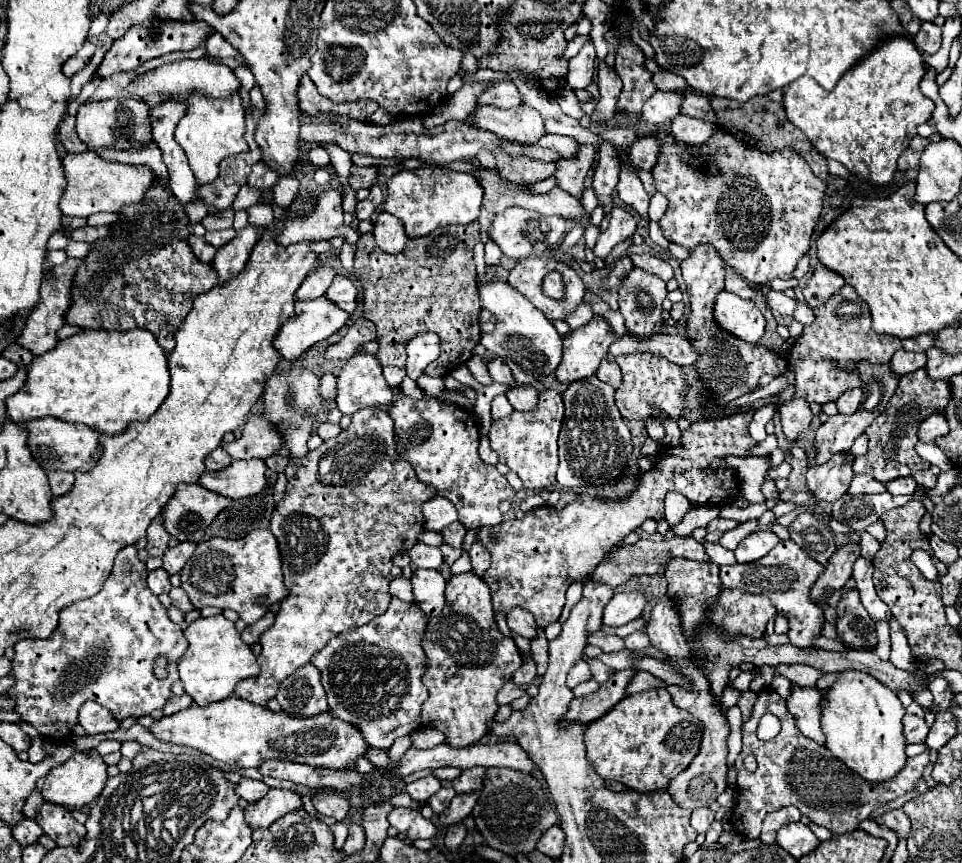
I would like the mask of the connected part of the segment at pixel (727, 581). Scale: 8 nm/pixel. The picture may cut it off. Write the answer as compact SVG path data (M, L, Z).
M791 539L779 541L769 555L765 555L761 561L745 563L745 565L731 565L721 567L721 581L723 587L735 589L741 587L755 595L765 595L773 601L779 613L785 615L789 623L789 641L797 647L811 647L811 641L820 636L822 625L825 622L823 610L813 603L809 597L809 589L813 587L813 581L825 571L825 565L811 559L801 547L797 547Z

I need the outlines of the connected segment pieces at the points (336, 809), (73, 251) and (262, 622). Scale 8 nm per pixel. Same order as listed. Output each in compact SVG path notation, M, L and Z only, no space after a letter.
M319 793L319 795L313 795L311 801L321 815L335 817L337 821L345 819L345 815L349 811L349 801L337 793Z
M71 241L71 243L65 247L65 255L67 255L69 259L83 259L87 253L89 253L89 245L87 245L87 243L75 243L75 241Z
M267 611L257 623L253 623L253 625L247 625L245 629L243 629L243 633L241 633L241 637L243 637L243 641L247 643L247 645L253 645L253 643L257 643L259 641L259 637L261 637L261 633L265 631L265 629L269 629L269 623L273 623L273 613L271 611Z

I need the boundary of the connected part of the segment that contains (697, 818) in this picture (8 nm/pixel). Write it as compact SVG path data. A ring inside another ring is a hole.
M695 809L693 813L691 813L691 825L699 831L699 833L707 833L707 829L709 829L709 825L713 823L713 819L715 819L715 815L713 815L713 811L711 809Z

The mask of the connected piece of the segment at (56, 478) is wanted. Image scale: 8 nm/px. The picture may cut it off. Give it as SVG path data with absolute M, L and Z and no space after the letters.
M53 471L53 473L47 473L47 477L49 477L49 485L51 485L53 497L61 497L61 495L69 493L69 489L75 483L73 473L57 473L57 471Z

